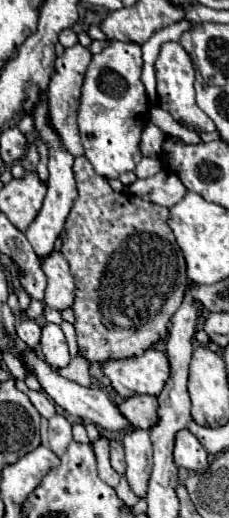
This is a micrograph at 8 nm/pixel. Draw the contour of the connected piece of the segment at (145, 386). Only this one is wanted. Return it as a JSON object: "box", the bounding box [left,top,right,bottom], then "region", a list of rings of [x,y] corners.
{"box":[101,348,169,398],"region":[[[151,348],[143,356],[107,360],[101,364],[101,370],[121,398],[135,394],[159,396],[169,378],[169,360],[163,352]]]}

